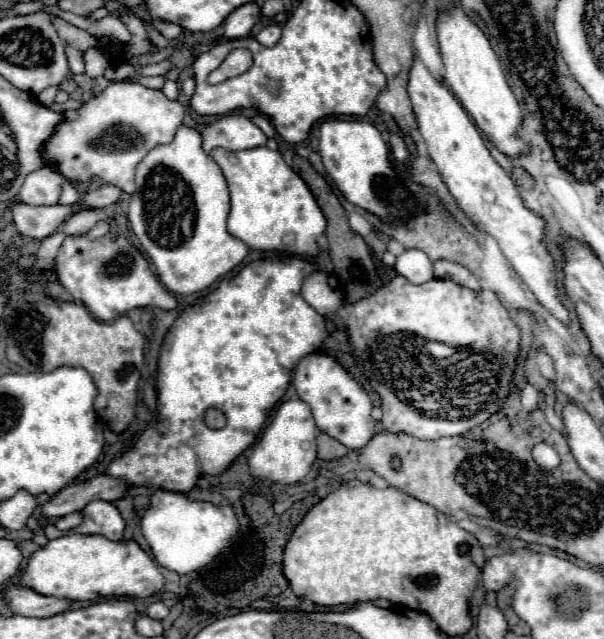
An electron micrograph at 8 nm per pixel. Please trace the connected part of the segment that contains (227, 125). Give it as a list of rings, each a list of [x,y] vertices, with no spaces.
[[[223,115],[217,121],[209,123],[203,131],[203,151],[211,151],[215,147],[223,147],[229,151],[253,149],[267,143],[265,133],[243,115]]]

